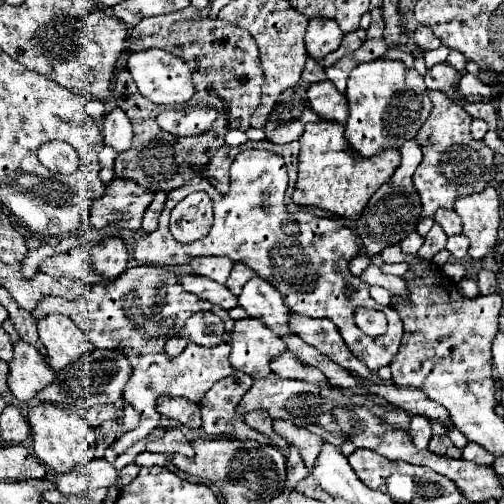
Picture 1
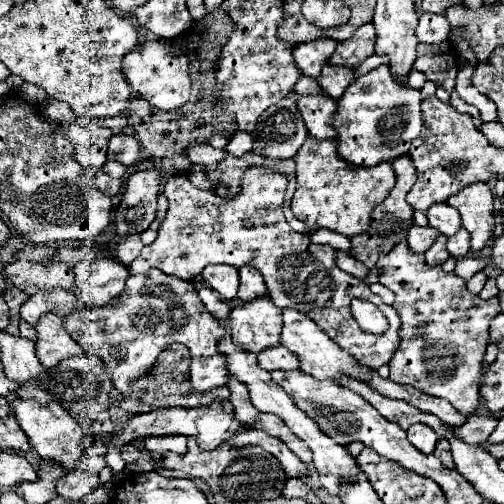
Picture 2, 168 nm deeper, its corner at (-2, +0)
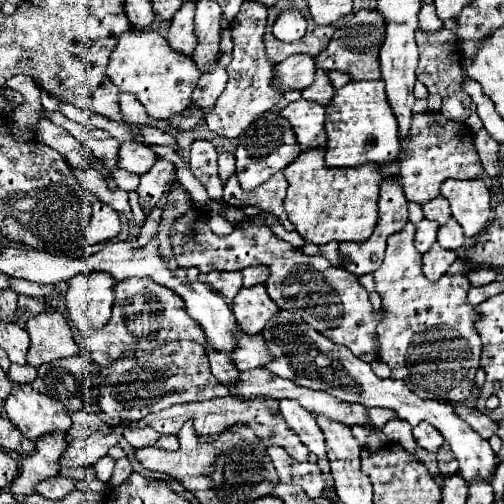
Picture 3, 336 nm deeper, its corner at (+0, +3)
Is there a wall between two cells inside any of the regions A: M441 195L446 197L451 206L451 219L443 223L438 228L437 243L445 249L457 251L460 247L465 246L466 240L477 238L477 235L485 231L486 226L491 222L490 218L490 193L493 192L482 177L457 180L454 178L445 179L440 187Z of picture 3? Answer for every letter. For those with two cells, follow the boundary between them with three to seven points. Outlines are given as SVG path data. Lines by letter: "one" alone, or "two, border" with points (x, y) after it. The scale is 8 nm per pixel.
A: two, border (451, 218), (461, 228), (462, 234), (466, 239)

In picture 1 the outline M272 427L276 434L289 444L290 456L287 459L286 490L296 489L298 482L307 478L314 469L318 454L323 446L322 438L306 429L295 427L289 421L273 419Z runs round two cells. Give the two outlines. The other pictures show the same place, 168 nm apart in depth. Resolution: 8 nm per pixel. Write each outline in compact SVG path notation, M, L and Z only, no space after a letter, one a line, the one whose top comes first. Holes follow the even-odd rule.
M273 419L272 427L276 434L284 438L285 442L297 448L306 469L312 471L323 446L322 438L306 429L295 427L289 421L282 419Z
M289 445L288 450L290 450L290 456L287 459L287 484L286 490L292 491L296 489L298 482L307 478L311 471L306 469L302 457L297 452L295 446Z

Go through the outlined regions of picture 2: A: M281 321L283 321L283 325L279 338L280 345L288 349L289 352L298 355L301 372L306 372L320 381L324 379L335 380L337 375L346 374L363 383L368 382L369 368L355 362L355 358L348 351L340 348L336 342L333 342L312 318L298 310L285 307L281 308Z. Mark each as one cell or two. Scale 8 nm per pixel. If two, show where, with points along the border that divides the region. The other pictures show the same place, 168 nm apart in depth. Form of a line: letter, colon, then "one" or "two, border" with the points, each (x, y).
A: one

